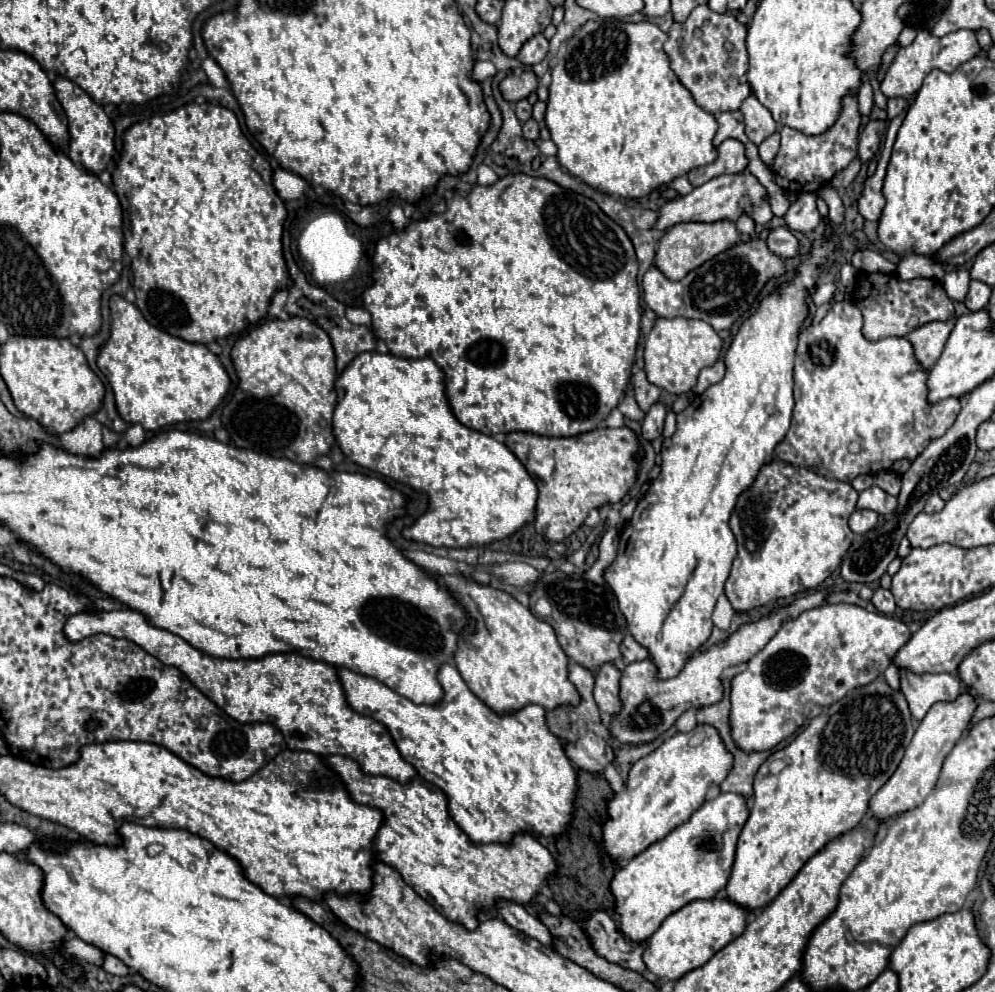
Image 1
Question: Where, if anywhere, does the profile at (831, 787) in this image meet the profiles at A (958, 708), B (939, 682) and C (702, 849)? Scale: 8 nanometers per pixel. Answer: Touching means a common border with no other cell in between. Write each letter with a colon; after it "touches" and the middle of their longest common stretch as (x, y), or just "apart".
A: touches (893, 772)
B: touches (908, 705)
C: touches (735, 851)

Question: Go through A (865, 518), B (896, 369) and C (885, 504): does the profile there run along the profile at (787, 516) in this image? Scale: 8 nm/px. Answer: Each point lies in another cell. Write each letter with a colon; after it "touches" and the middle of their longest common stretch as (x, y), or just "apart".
A: touches (848, 523)
B: touches (811, 469)
C: touches (857, 499)

